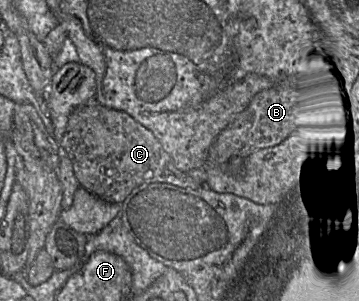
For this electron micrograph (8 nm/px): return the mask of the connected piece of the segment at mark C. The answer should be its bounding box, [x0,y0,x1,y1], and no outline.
[60,98,207,204]

